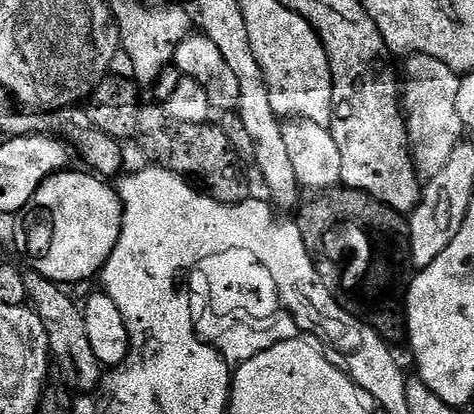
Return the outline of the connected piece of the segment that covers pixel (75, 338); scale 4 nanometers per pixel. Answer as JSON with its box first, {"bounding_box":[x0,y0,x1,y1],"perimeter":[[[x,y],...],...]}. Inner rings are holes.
{"bounding_box":[23,270,105,393],"perimeter":[[[30,270],[24,271],[23,277],[30,307],[34,308],[45,326],[45,334],[49,338],[54,363],[56,360],[63,367],[64,374],[68,376],[66,379],[76,393],[94,392],[105,375],[105,368],[100,364],[97,354],[93,354],[89,334],[85,331],[82,307],[78,303],[75,305],[75,300],[67,293],[70,291],[66,287],[55,284],[49,278]]]}

